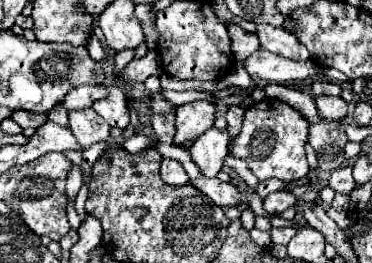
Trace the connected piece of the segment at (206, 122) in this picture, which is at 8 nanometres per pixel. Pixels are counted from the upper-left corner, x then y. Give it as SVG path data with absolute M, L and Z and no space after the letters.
M194 101L176 109L176 145L186 145L198 139L214 123L214 105L210 101Z

